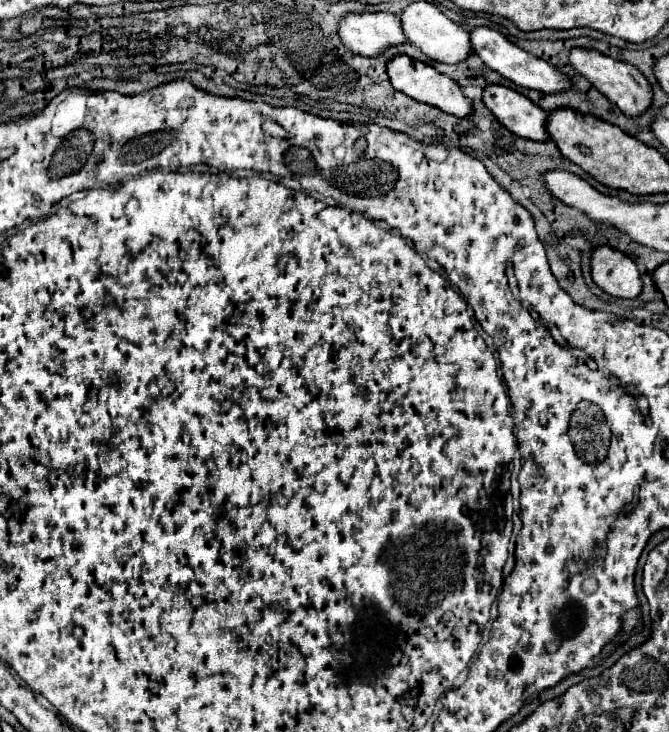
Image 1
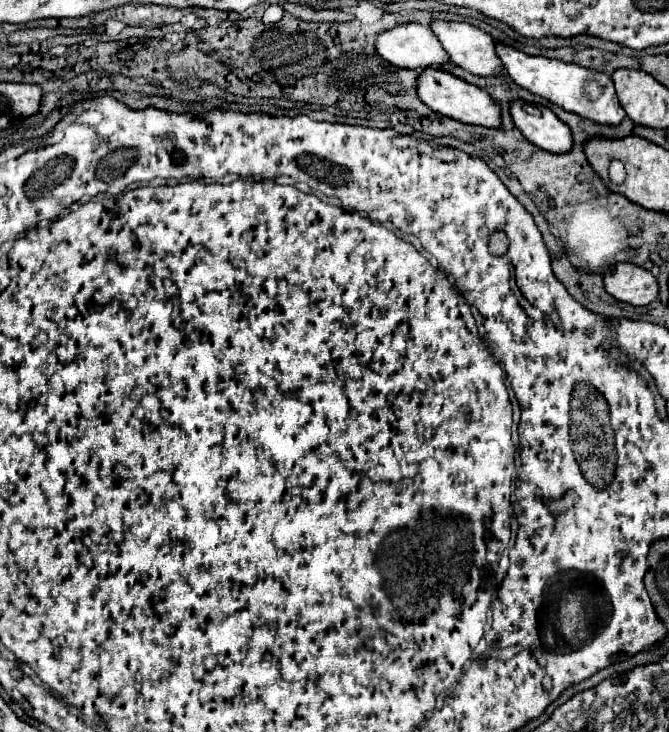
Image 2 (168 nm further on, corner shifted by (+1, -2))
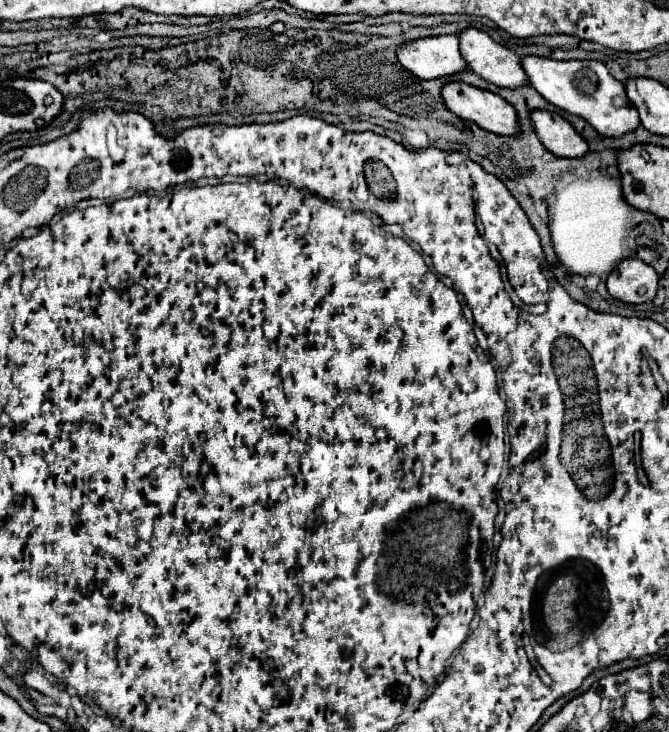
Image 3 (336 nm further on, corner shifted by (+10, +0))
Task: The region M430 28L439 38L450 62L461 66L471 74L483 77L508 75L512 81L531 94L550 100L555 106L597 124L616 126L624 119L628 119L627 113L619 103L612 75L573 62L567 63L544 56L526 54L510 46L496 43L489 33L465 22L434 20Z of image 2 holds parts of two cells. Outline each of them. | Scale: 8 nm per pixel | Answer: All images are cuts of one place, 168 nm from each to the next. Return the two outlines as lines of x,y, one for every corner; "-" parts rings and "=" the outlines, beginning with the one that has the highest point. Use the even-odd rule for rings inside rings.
434,20
430,24
430,28
433,34
439,38
440,44
442,44
450,62
453,64
461,66
465,71
469,71
477,76
506,75
503,62
501,62
499,55
497,55
496,41
489,33
481,30
478,26
465,22
=
496,43
496,51
503,62
506,75
531,94
550,100
555,106
597,124
616,126
624,119
628,119
627,113
619,103
612,75
573,62
567,63
544,56
529,55
501,43

